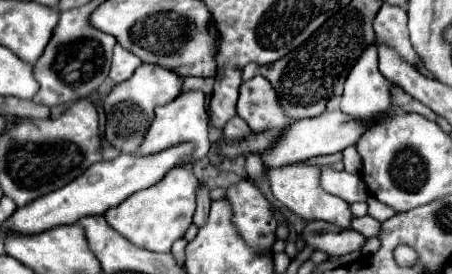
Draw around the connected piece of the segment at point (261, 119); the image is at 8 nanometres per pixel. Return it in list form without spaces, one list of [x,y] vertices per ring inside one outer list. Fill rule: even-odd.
[[[259,73],[241,85],[237,115],[245,119],[255,133],[285,129],[291,125],[291,117],[283,113],[279,97],[275,97],[275,89],[271,89],[271,83]]]

